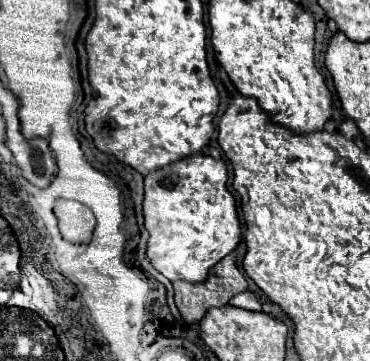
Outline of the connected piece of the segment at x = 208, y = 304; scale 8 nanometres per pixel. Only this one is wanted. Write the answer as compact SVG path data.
M234 254L220 260L200 284L174 282L176 306L186 322L200 322L210 308L222 308L232 296L246 290L248 282L238 270Z

